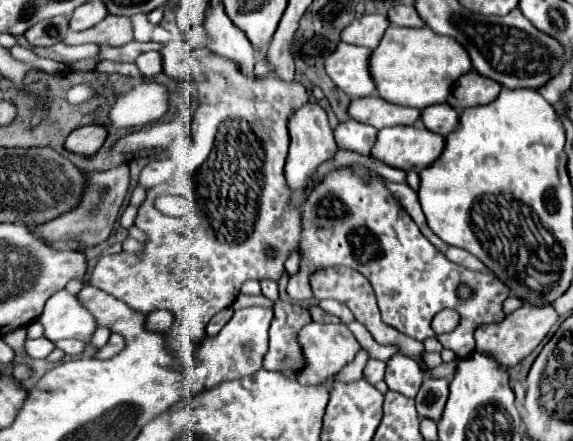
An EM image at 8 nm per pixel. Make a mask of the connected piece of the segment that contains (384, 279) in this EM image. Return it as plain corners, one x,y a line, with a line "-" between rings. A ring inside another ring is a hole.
345,167
329,173
299,205
301,263
299,271
289,277
287,293
295,301
309,301
313,299
309,285
313,273
339,265
357,269
367,277
377,295
383,323
417,341
437,337
445,349
451,349
459,359
467,359
475,351
475,327
499,323
499,319
503,319
503,301
509,297
507,285
493,273
475,273
451,263
445,255
439,255
405,209
393,201
395,199
383,187
381,177
363,167
-
367,177
373,179
373,189
369,189
-
461,285
473,291
471,297
459,297
457,291
-
441,309
453,309
461,319
451,333
437,335
431,321

